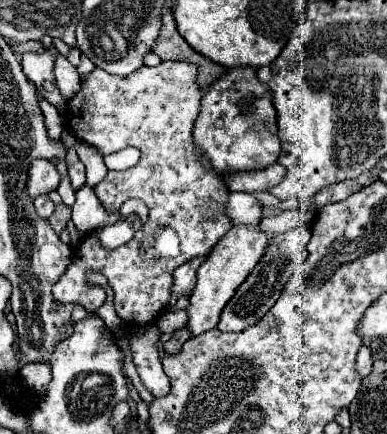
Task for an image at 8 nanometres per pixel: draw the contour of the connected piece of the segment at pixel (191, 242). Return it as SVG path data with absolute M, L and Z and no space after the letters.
M162 61L156 67L144 65L126 77L108 75L102 69L94 69L88 77L82 77L82 89L68 101L66 121L72 133L78 139L94 145L102 155L116 153L126 147L136 147L140 151L140 161L134 167L126 171L108 171L108 175L102 179L102 183L98 183L98 187L94 187L94 191L108 213L116 213L130 197L142 199L148 207L148 221L144 223L142 231L136 231L136 235L128 243L116 249L102 247L98 239L98 229L86 233L74 249L74 259L70 261L70 267L66 267L58 283L54 283L52 287L54 303L80 303L86 311L96 311L104 303L106 293L100 287L86 285L86 269L98 269L108 277L108 285L114 291L116 315L124 319L130 327L142 327L148 321L154 321L168 307L174 285L174 269L198 255L208 255L212 247L228 233L230 223L216 223L218 219L208 219L202 211L206 201L226 201L228 189L222 183L222 177L218 177L214 167L210 167L210 163L202 159L202 153L194 145L192 129L202 99L202 89L196 85L196 75L198 67L194 67L192 63Z

